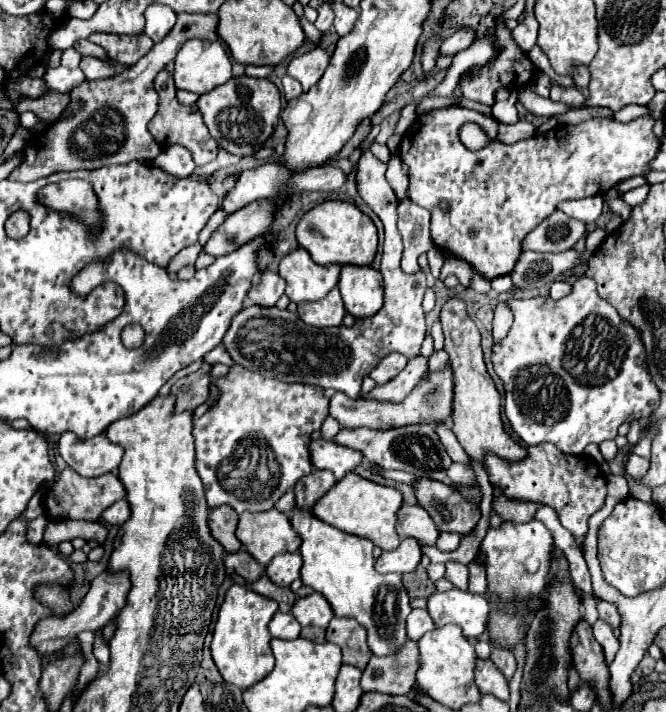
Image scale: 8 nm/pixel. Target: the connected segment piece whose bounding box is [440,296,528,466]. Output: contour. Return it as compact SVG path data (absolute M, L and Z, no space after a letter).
M450 298L442 306L440 322L444 330L444 350L450 356L454 368L454 412L452 412L452 432L456 434L460 446L466 454L484 466L484 456L494 454L508 462L520 462L528 454L528 450L512 440L512 436L504 430L502 414L500 414L500 394L494 386L494 380L486 372L482 348L480 348L480 332L476 324L466 314L466 302L462 298Z

